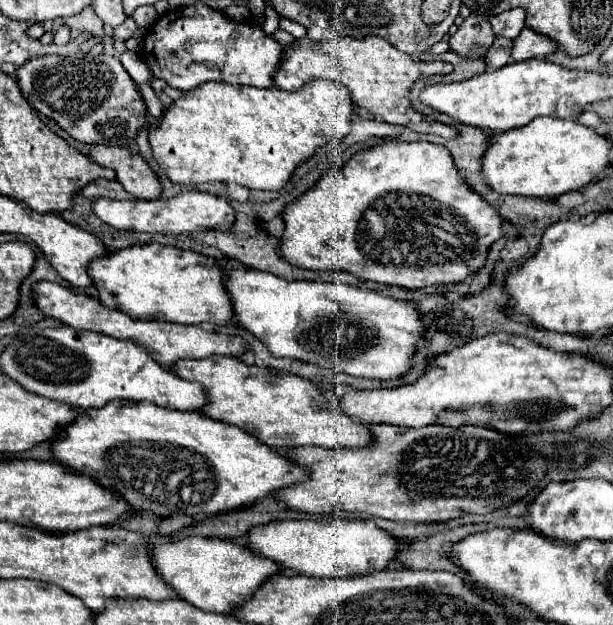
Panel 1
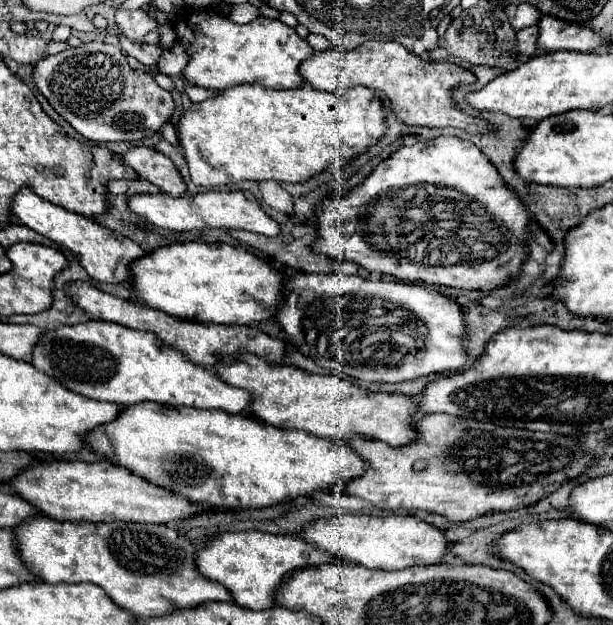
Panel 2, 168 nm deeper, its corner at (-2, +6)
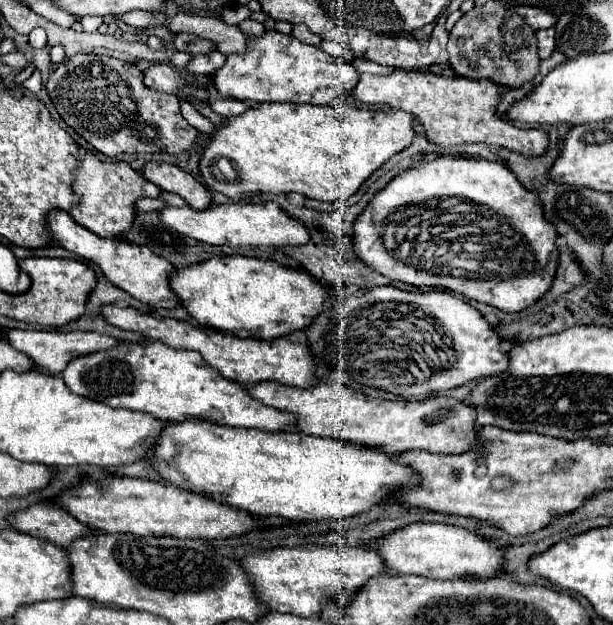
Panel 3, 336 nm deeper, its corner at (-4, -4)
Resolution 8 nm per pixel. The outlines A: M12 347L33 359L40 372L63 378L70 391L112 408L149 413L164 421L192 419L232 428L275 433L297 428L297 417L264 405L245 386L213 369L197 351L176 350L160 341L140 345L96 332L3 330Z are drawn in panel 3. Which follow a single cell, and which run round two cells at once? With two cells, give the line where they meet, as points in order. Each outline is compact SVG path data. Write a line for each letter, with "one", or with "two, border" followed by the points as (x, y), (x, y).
A: two, border (121, 342), (110, 349), (76, 356), (60, 374)

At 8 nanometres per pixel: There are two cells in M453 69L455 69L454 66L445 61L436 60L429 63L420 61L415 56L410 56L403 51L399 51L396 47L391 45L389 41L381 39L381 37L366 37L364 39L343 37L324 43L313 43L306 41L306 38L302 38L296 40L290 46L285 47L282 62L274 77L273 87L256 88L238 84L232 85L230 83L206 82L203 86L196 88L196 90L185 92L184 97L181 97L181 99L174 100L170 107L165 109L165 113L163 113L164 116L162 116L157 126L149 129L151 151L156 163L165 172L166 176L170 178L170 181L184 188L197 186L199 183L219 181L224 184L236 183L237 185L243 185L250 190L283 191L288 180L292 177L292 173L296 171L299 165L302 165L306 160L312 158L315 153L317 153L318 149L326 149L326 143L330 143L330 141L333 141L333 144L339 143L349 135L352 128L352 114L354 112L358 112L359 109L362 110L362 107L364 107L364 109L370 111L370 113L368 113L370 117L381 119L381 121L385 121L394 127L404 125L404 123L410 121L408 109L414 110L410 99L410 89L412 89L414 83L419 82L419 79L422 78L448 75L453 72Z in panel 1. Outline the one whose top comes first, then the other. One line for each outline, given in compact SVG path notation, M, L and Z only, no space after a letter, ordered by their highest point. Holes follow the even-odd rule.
M343 37L324 43L313 43L306 38L296 40L285 47L285 52L276 71L273 86L286 91L298 91L307 83L317 79L326 79L343 83L348 87L352 100L358 109L368 109L370 117L381 119L394 127L410 121L408 109L413 109L410 89L422 78L448 75L454 66L445 61L424 62L415 56L399 51L381 37L355 39Z
M326 79L307 83L296 92L275 86L256 88L206 82L196 90L185 92L184 97L165 109L157 126L149 129L149 143L156 163L166 176L184 188L219 181L243 185L250 190L283 191L299 165L312 158L318 149L326 149L326 143L339 143L349 135L352 114L358 111L348 87Z

